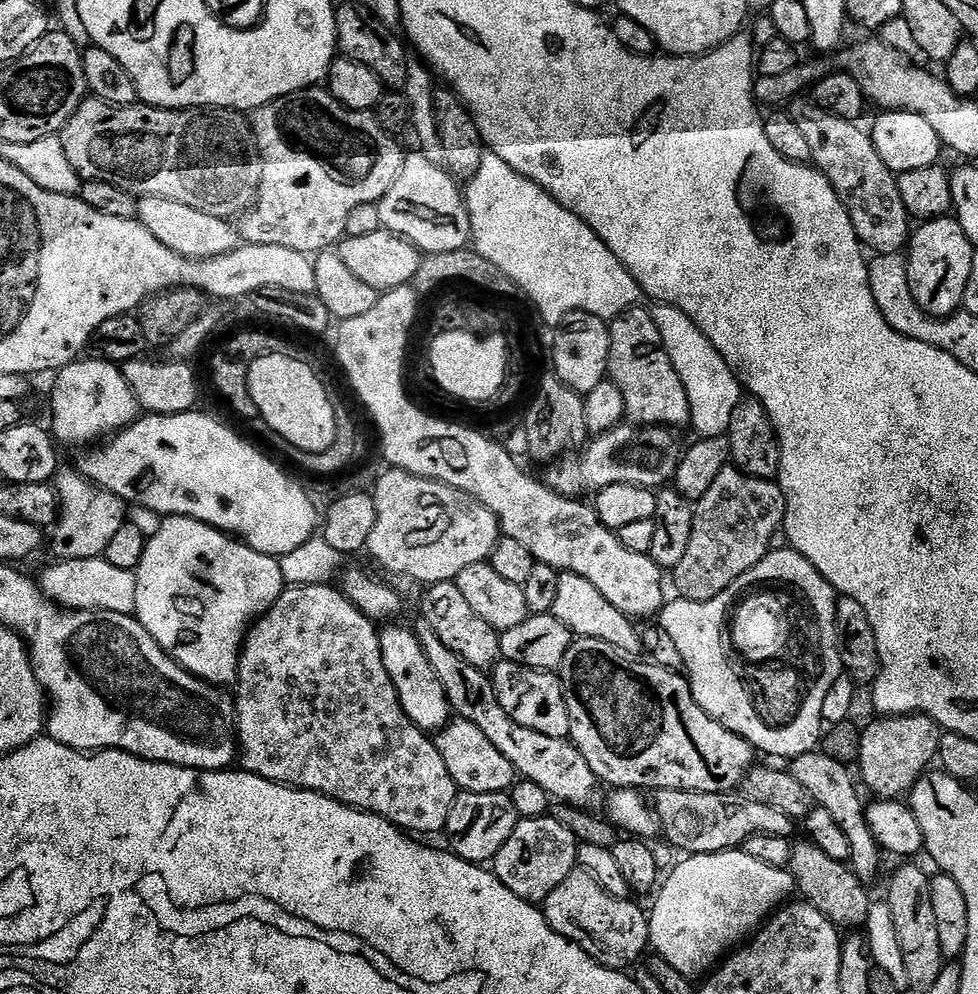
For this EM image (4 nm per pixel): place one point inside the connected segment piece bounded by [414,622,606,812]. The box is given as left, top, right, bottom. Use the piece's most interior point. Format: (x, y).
(557, 765)

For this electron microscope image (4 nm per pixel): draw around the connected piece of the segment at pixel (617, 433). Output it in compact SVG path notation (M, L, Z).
M625 422L619 428L589 439L585 452L577 460L564 458L549 467L546 483L558 494L573 498L583 497L583 492L588 491L600 494L605 488L619 484L659 490L676 479L682 455L682 443L676 436L679 435L671 428L633 426Z

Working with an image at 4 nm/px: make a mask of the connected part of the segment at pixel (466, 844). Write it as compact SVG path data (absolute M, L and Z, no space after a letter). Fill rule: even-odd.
M460 792L454 798L454 806L450 806L450 818L446 822L444 832L452 843L450 848L455 855L461 860L469 860L471 864L484 866L496 857L502 846L506 846L506 838L514 834L514 826L520 819L508 792L494 794Z

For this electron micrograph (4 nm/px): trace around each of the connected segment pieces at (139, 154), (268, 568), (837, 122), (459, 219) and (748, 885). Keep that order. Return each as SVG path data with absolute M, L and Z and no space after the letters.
M86 98L78 106L78 110L74 110L70 122L66 122L66 126L58 135L62 142L62 150L66 150L66 159L70 161L70 166L74 166L74 170L80 175L81 181L101 180L102 182L110 182L110 186L118 186L137 198L142 196L170 198L170 202L182 202L182 206L190 206L193 210L202 210L202 214L210 214L214 218L222 218L232 222L243 216L245 212L249 212L260 193L260 183L262 182L260 151L252 133L249 117L240 110L230 108L154 108L152 105L143 102L119 108L104 100Z
M170 516L159 521L156 532L148 537L148 545L142 554L142 562L136 568L136 610L135 617L140 621L140 625L147 630L150 638L162 646L162 650L171 660L178 662L187 672L197 676L199 680L205 680L208 684L217 686L232 686L236 683L236 675L240 672L240 650L244 647L244 638L248 634L250 625L257 618L269 612L278 602L278 598L286 587L282 578L280 561L277 557L267 556L261 552L256 552L248 544L233 538L227 532L221 532L218 528L212 528L208 524L198 522L189 516Z
M797 98L787 105L786 111L790 118L798 125L799 132L806 137L810 145L812 164L834 186L842 206L850 214L850 222L854 226L854 234L860 240L861 245L872 254L890 254L900 252L910 240L910 217L906 206L902 206L902 194L898 194L897 173L891 172L878 158L878 150L874 150L874 142L867 131L859 127L859 123L838 118L826 110L822 110L815 102L808 98Z
M423 154L415 155L405 159L394 186L379 202L381 225L407 238L424 254L463 249L469 243L472 227L461 185L441 165L430 162Z
M743 850L711 852L701 856L688 854L681 860L684 861L669 876L667 873L663 877L655 893L656 905L652 912L650 908L648 916L648 938L655 955L670 962L670 966L674 966L678 974L697 978L696 976L703 977L709 970L715 969L725 953L747 941L777 911L778 906L789 899L787 896L793 895L794 881L791 871L766 866L766 862L750 858L750 854Z

